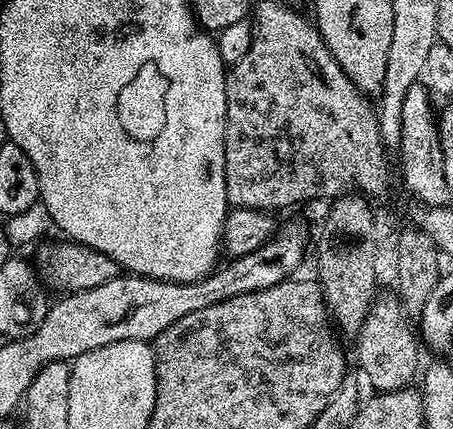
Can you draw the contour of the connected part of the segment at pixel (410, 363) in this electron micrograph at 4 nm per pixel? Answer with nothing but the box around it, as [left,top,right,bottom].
[357,290,421,392]

